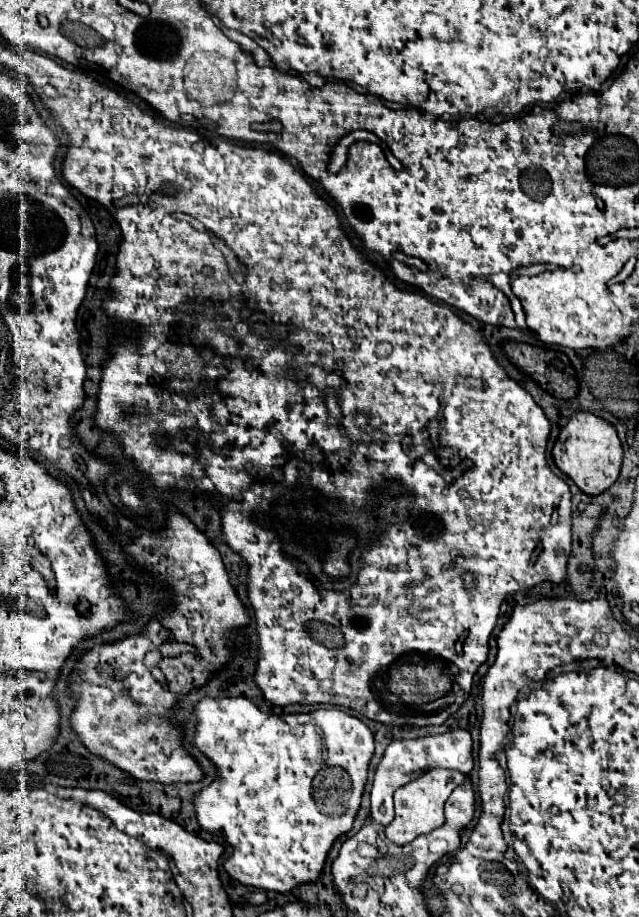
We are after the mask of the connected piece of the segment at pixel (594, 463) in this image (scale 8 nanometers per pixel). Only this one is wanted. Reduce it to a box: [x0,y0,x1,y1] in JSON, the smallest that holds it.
[553,411,623,495]

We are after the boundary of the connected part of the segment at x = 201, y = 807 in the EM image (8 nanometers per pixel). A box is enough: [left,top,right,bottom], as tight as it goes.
[193,697,373,893]

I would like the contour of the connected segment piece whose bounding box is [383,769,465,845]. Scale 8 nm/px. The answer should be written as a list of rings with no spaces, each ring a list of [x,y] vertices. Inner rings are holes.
[[[431,769],[423,773],[417,781],[411,781],[395,791],[395,819],[383,827],[383,833],[389,841],[395,845],[407,845],[413,839],[417,839],[423,833],[429,833],[431,829],[443,825],[443,803],[447,801],[447,795],[455,787],[459,787],[465,781],[465,775],[461,771],[451,769]]]

